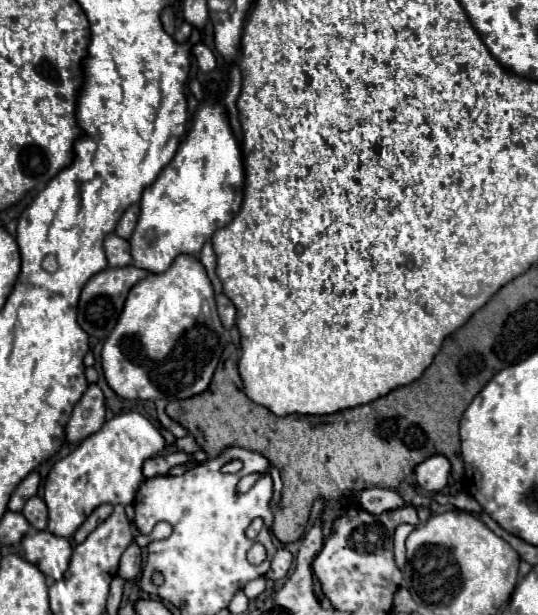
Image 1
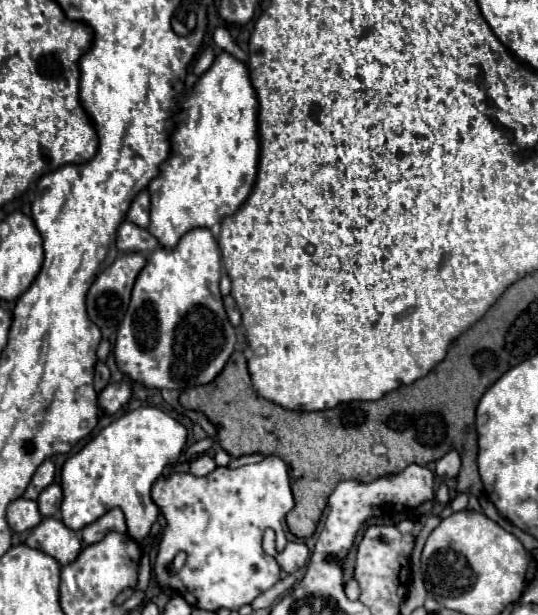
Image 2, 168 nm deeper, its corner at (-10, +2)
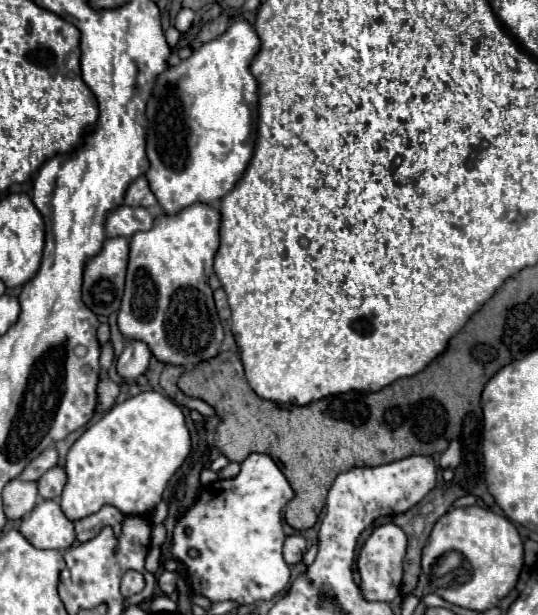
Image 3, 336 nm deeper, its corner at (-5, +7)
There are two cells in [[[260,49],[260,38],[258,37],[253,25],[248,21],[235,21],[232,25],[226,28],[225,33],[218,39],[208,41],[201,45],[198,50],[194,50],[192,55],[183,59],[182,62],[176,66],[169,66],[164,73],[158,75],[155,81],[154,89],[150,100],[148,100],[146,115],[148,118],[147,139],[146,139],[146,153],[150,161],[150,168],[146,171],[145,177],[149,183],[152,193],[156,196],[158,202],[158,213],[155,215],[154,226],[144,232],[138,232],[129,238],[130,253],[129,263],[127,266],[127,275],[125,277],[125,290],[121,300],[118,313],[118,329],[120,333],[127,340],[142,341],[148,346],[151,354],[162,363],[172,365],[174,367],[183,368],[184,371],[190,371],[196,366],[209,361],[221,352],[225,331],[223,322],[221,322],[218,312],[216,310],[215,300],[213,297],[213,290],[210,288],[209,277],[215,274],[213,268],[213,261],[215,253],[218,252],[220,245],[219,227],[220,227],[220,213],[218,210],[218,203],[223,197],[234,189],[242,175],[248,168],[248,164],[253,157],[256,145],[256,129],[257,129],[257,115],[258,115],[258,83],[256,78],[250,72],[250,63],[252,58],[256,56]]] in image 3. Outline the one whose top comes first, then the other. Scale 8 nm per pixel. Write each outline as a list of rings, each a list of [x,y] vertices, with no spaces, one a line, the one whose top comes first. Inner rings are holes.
[[[235,21],[232,25],[226,28],[225,33],[218,39],[208,41],[201,45],[198,50],[194,50],[192,55],[183,59],[182,62],[176,66],[169,66],[164,73],[158,75],[155,81],[154,89],[150,100],[148,100],[146,115],[148,118],[147,139],[146,139],[146,153],[150,161],[150,168],[146,171],[145,177],[149,183],[152,193],[156,196],[158,202],[158,211],[165,215],[175,215],[180,213],[182,209],[186,209],[189,205],[196,203],[205,203],[206,205],[215,206],[223,199],[223,197],[234,189],[242,175],[248,168],[248,164],[253,157],[256,145],[256,129],[257,129],[257,115],[258,115],[258,83],[256,78],[250,72],[250,63],[252,58],[256,56],[260,49],[260,38],[258,37],[253,25],[248,21]]]
[[[196,203],[169,216],[156,213],[154,226],[129,238],[130,253],[125,290],[118,313],[118,329],[127,340],[142,341],[162,363],[190,371],[221,352],[225,331],[216,310],[209,277],[215,274],[213,261],[220,245],[218,205]]]

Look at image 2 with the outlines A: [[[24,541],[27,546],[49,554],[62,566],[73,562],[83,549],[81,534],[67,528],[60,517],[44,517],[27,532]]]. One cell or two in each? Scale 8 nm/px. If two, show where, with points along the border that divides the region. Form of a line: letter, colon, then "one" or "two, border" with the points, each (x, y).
A: one

